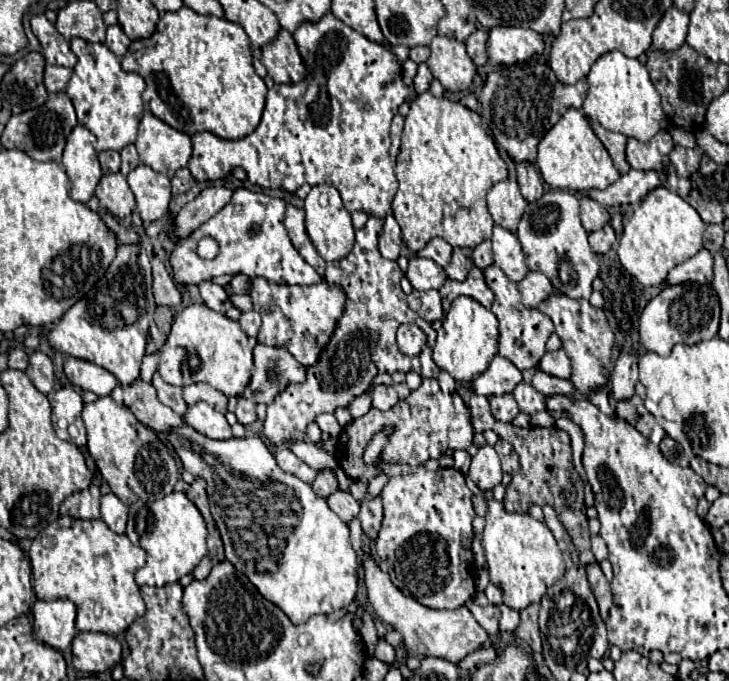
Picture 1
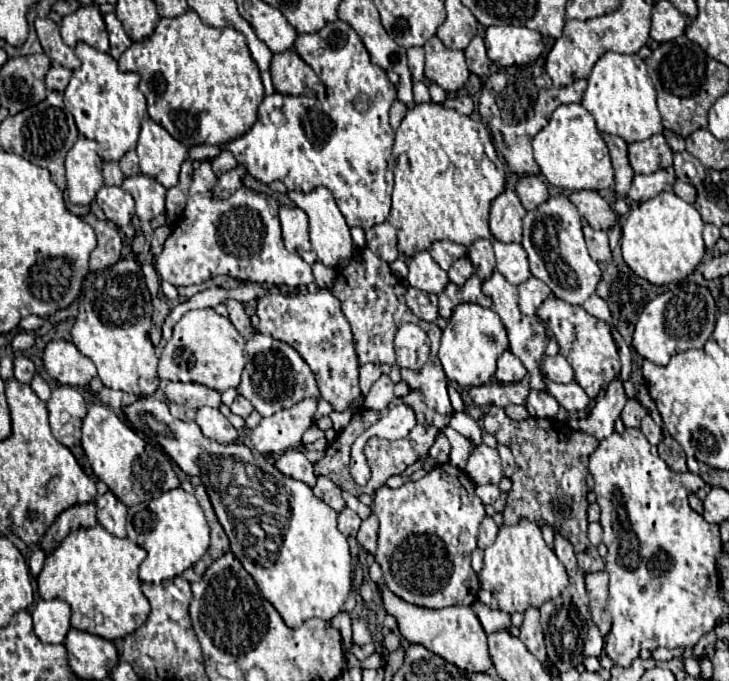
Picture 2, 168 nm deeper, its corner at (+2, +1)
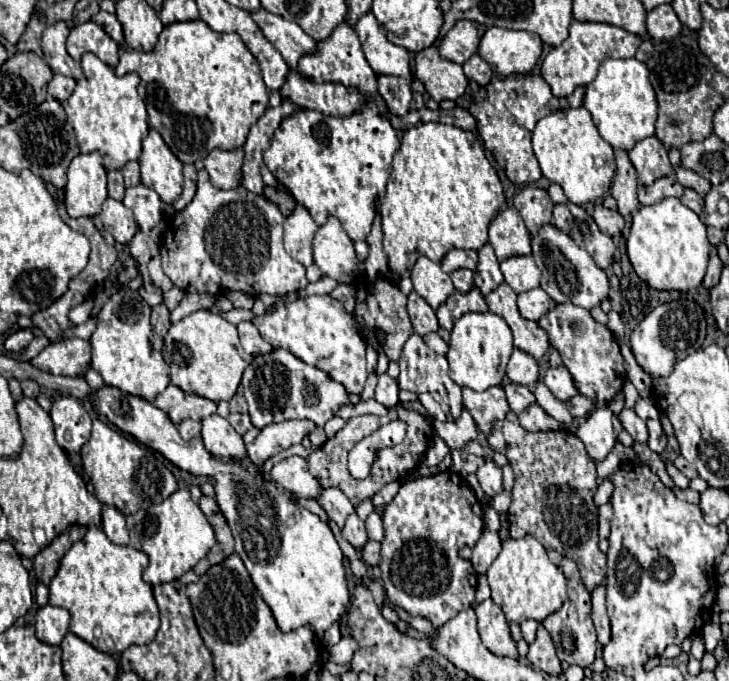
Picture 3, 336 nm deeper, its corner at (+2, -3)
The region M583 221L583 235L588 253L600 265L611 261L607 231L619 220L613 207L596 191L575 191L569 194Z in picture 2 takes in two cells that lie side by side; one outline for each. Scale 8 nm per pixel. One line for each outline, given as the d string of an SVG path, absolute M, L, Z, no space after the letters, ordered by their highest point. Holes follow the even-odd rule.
M575 191L569 194L571 202L594 230L608 231L619 220L613 207L596 191Z
M583 221L583 235L588 253L600 265L611 261L611 249L608 244L607 231L594 230L588 222Z

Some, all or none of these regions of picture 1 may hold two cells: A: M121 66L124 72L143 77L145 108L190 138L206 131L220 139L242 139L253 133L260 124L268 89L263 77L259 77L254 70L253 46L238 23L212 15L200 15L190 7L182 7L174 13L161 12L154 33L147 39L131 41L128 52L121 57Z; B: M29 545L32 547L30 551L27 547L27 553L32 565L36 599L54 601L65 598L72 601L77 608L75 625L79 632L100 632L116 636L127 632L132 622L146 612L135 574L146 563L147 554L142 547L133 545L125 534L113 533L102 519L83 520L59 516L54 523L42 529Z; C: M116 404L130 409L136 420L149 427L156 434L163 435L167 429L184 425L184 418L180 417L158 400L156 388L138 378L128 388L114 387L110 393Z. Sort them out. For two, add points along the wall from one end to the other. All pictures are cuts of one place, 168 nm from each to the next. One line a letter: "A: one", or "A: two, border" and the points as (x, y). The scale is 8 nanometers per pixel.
A: one
B: one
C: one

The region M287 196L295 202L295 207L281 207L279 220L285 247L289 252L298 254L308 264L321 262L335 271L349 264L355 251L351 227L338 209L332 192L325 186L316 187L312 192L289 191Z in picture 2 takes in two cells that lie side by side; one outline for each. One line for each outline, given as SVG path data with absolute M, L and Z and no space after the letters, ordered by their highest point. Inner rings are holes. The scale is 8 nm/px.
M325 186L316 187L312 192L289 191L287 196L295 202L295 207L301 208L306 213L309 222L309 239L312 249L318 256L318 261L335 271L349 264L349 260L355 251L355 243L351 235L351 227L344 219L344 215L338 209L332 192Z
M281 207L279 220L285 247L289 252L298 254L308 264L317 262L318 256L309 239L309 222L304 210L298 207Z

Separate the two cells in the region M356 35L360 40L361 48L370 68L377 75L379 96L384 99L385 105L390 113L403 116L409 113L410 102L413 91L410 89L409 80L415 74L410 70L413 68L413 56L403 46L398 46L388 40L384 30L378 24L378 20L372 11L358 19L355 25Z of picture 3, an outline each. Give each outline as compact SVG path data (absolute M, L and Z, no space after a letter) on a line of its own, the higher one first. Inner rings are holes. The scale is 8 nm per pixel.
M372 11L358 19L355 31L364 56L376 75L402 76L406 80L415 75L410 72L413 68L412 54L388 40Z
M377 75L379 96L384 99L390 113L403 116L409 113L413 91L409 80L402 76Z

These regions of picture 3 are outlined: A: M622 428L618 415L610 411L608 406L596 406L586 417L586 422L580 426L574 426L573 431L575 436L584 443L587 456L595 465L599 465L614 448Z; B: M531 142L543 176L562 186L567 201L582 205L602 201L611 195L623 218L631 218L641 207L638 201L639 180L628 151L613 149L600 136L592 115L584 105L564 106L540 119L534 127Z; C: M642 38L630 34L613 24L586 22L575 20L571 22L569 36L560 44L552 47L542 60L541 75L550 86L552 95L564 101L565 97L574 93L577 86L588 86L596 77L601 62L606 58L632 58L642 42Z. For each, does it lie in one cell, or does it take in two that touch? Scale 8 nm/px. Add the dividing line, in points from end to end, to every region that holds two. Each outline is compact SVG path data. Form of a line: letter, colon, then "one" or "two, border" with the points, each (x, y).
A: one
B: two, border (615, 149), (614, 160), (616, 167), (609, 186), (609, 194)
C: one

